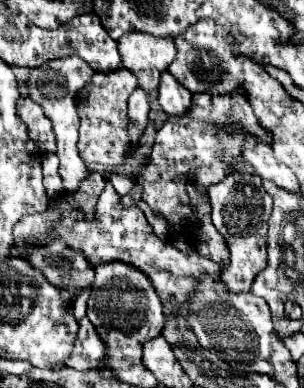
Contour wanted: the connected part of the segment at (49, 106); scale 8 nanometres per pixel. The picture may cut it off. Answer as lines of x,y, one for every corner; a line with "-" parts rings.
78,56
58,58
58,60
52,60
52,62
46,62
44,66
28,68
28,80
26,80
28,96
44,108
44,114
54,124
56,142
58,142
56,156
60,158
60,176
64,180
64,190
68,194
76,192
78,186
80,186
80,180
84,180
90,174
86,164
80,160
78,146
76,146
78,126
80,126
80,116
76,114
76,94
88,82
88,78
92,78
92,74
94,74
94,70

